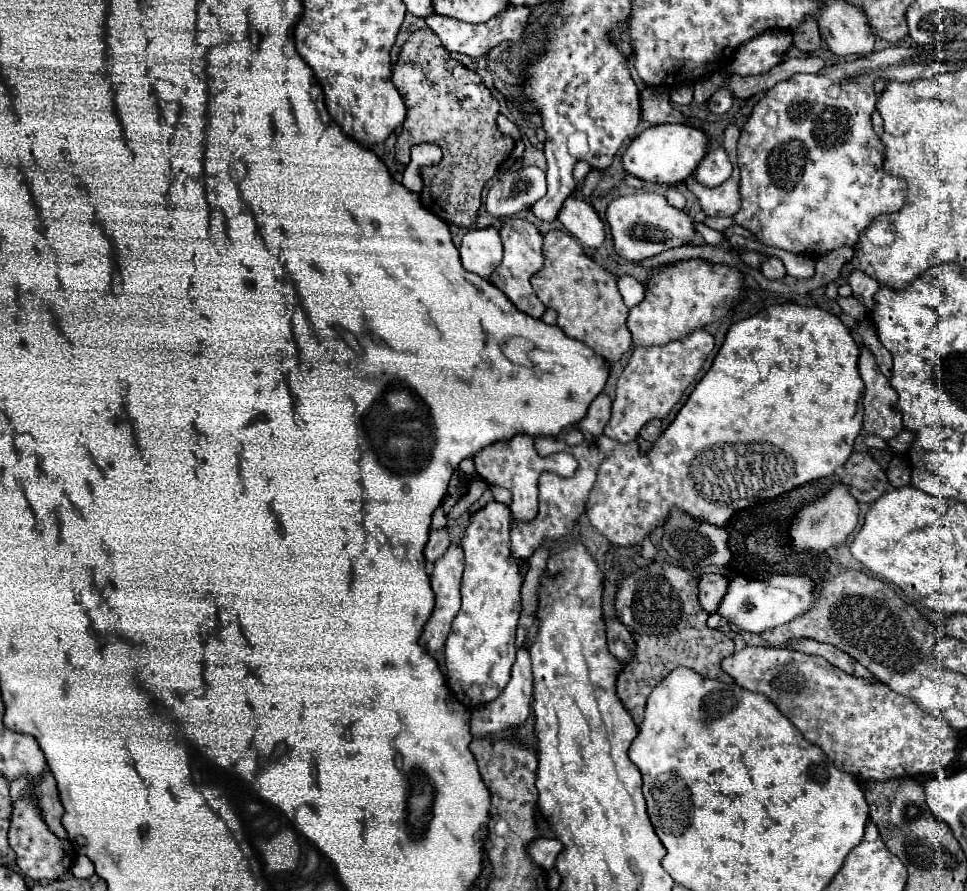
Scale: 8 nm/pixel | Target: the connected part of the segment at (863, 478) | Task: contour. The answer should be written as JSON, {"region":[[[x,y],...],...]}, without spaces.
{"region":[[[869,451],[853,453],[845,463],[843,481],[851,487],[851,495],[859,503],[873,503],[887,489],[887,477]]]}

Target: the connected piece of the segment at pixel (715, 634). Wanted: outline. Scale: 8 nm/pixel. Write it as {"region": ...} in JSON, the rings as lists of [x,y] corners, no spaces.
{"region":[[[651,563],[619,581],[615,611],[635,639],[635,651],[623,669],[623,673],[629,669],[631,677],[621,673],[617,695],[637,725],[643,721],[647,695],[675,667],[689,667],[707,679],[731,683],[731,677],[721,669],[721,659],[733,653],[733,641],[719,629],[707,627],[709,613],[699,605],[697,593],[697,577],[671,563]]]}

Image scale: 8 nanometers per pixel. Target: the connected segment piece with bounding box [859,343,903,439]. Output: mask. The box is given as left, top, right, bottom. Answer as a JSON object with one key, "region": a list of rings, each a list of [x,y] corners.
{"region":[[[859,343],[859,373],[865,381],[865,397],[863,397],[863,429],[881,439],[891,439],[903,431],[901,413],[895,407],[897,393],[889,385],[887,377],[879,371],[875,357],[871,351]]]}

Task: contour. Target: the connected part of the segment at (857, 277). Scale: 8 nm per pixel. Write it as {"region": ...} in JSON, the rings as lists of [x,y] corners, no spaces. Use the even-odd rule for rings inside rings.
{"region":[[[853,271],[849,275],[849,285],[853,289],[853,297],[859,299],[865,305],[865,309],[871,309],[873,295],[879,289],[879,285],[875,285],[875,279],[871,279],[871,275],[865,275],[863,271]]]}

